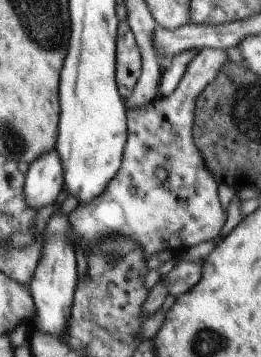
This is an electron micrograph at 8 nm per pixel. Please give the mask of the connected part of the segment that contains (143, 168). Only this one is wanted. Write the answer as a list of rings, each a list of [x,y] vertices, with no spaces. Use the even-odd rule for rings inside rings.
[[[200,49],[186,65],[186,70],[174,91],[167,98],[160,97],[151,103],[144,103],[138,109],[128,109],[125,114],[126,139],[119,168],[114,177],[104,186],[98,196],[82,202],[68,213],[68,225],[71,227],[71,244],[80,242],[85,255],[104,234],[120,234],[134,238],[143,249],[146,257],[157,251],[176,251],[188,249],[202,241],[214,239],[219,234],[226,213],[220,208],[216,188],[218,184],[205,168],[203,159],[194,145],[191,131],[193,128],[194,99],[218,74],[220,67],[230,61],[226,49]]]

